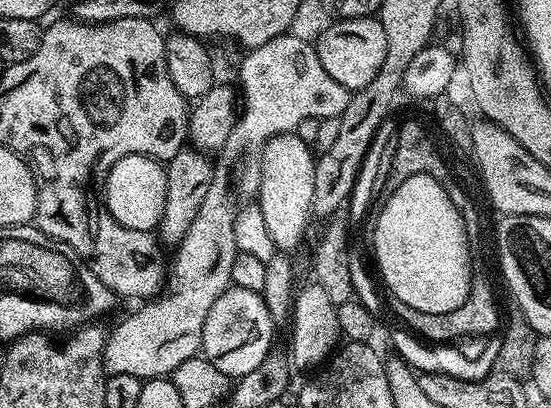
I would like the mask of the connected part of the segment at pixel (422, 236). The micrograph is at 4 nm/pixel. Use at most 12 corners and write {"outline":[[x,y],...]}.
{"outline":[[413,174],[374,219],[398,303],[449,314],[473,275],[466,223]]}

